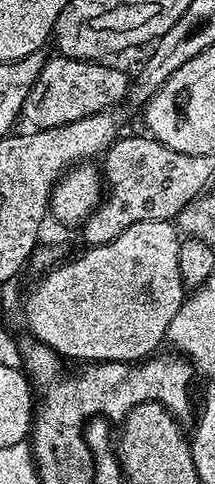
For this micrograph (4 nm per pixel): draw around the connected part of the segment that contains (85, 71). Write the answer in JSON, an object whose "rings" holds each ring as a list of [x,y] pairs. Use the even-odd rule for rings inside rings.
{"rings":[[[49,56],[42,71],[26,95],[22,110],[23,120],[28,120],[33,130],[53,129],[74,123],[86,115],[120,104],[127,95],[130,77],[120,69],[111,69],[108,63],[79,61],[73,57]]]}

